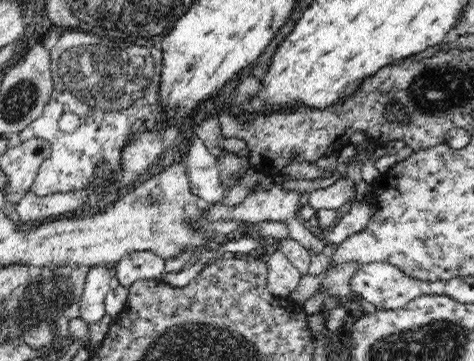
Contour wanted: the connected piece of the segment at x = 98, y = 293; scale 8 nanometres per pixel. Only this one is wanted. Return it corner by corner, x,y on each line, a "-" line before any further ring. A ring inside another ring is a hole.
99,265
90,268
80,297
80,318
85,322
93,324
105,316
105,297
110,291
109,282
113,274
112,268
108,266

